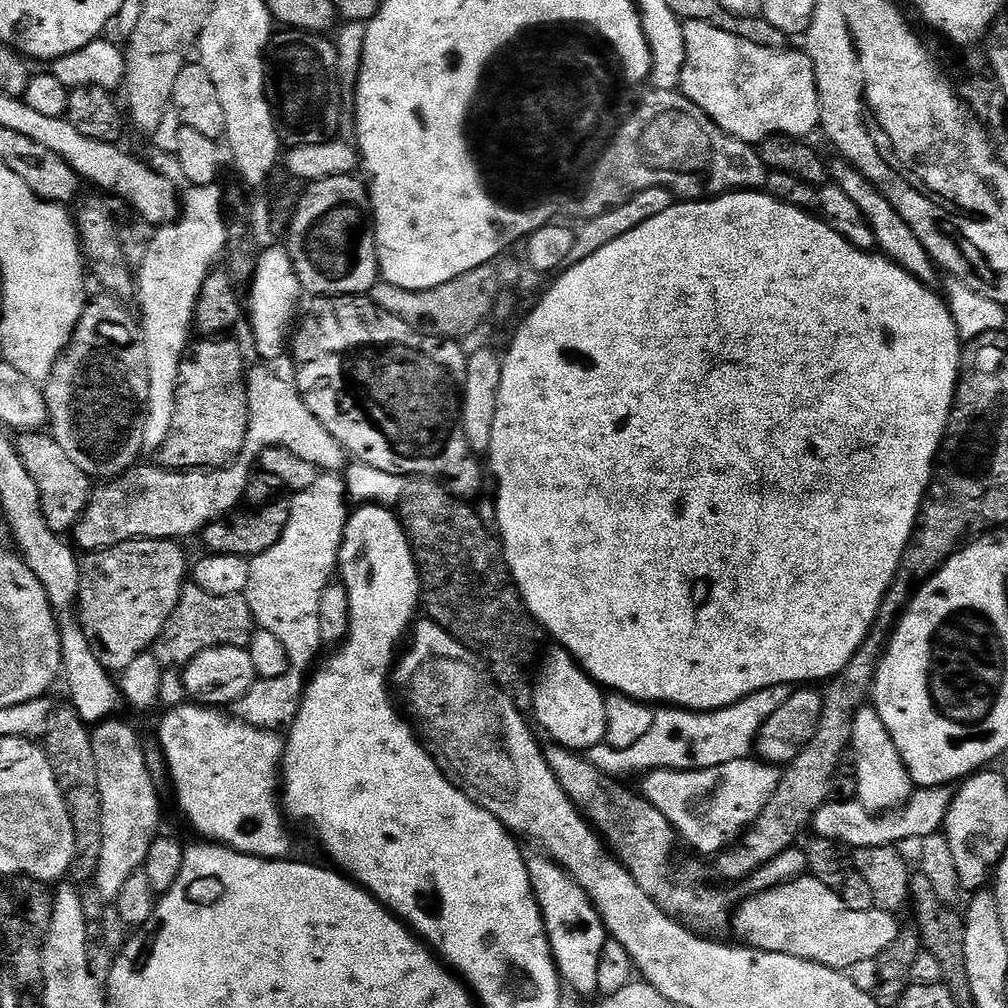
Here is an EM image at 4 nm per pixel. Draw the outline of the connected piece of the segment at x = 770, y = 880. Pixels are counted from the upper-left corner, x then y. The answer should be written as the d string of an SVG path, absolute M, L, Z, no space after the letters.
M549 743L544 748L544 757L550 770L554 770L562 790L566 790L568 797L591 821L597 833L603 834L606 840L608 838L607 843L620 863L628 869L634 882L638 882L638 886L646 890L648 897L663 912L678 921L683 921L697 933L720 934L716 932L722 931L727 924L729 927L730 913L741 900L754 896L757 892L789 884L791 880L797 880L799 876L808 872L807 851L803 847L793 846L778 854L778 858L770 858L766 866L759 868L747 880L739 881L738 886L725 887L728 888L725 892L708 888L708 872L704 869L703 859L692 858L696 860L688 860L685 864L676 861L676 844L678 845L676 829L672 827L666 814L662 814L662 810L655 808L643 795L636 793L635 796L630 789L615 784L620 782L609 778L603 771L600 773L590 761L584 760L588 758L581 753L573 752L570 748Z

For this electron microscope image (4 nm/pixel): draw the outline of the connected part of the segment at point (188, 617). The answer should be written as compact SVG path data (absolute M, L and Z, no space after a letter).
M188 582L185 583L184 592L180 595L174 614L168 619L168 624L164 628L162 644L168 647L168 652L177 660L177 665L183 666L198 654L202 654L202 650L226 646L247 648L257 630L257 622L243 595L206 594L206 590Z

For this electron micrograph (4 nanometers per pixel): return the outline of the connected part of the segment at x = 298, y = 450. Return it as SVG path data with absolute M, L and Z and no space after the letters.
M260 366L264 368L256 368L251 369L248 372L248 405L250 406L250 418L248 419L248 433L246 434L246 442L244 443L243 450L240 451L239 456L236 457L235 460L232 461L231 464L217 468L215 470L165 470L163 467L155 466L156 468L140 468L141 466L133 466L128 469L127 472L124 473L123 476L118 476L114 480L109 480L107 482L101 483L99 487L95 489L92 493L92 497L88 500L88 505L86 506L86 510L82 514L82 518L77 522L76 527L74 529L74 537L76 536L76 540L74 539L74 544L77 549L81 553L87 554L90 552L100 552L104 548L109 548L110 546L118 546L122 542L126 542L127 540L174 540L179 541L181 539L180 536L192 536L195 534L203 533L205 526L207 524L212 524L215 520L219 520L231 513L233 509L237 507L236 503L241 503L244 500L244 491L246 490L246 486L248 485L248 478L250 473L253 471L254 465L259 461L260 455L264 453L267 448L286 448L293 452L294 454L298 454L300 458L305 460L306 462L310 462L314 465L317 470L323 470L328 474L336 474L341 470L340 467L343 466L344 460L346 461L346 453L344 448L340 445L340 443L333 438L330 433L326 430L326 426L322 426L322 422L318 422L318 418L314 418L314 414L312 411L306 406L306 402L304 401L303 396L300 395L295 383L283 380L282 377L279 376L276 372L271 372L271 367L268 366Z

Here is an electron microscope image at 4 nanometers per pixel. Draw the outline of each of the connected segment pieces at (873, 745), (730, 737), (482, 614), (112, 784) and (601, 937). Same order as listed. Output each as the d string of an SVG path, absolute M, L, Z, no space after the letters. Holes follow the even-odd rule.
M865 706L854 718L854 734L852 735L851 751L856 752L856 792L858 801L872 813L894 812L903 807L911 799L914 785L906 766L902 762L902 754L898 754L898 746L894 746L894 738L890 738L890 730L886 728L886 722L882 722L875 707Z
M789 685L770 686L750 694L734 706L726 706L713 712L692 712L689 708L664 706L657 711L654 726L640 741L626 750L611 749L607 754L609 773L617 777L631 772L647 774L659 768L673 768L679 772L693 772L696 768L713 768L726 762L738 762L753 755L760 739L760 731L770 714L777 712L790 698L793 689ZM612 771L612 772L611 772ZM620 775L620 776L619 776Z
M412 478L405 484L408 485L405 486L404 493L400 496L398 515L400 523L404 526L404 532L408 536L408 541L412 544L412 553L416 556L416 564L420 567L423 611L427 613L438 626L442 626L446 629L458 643L466 645L471 652L476 653L476 655L483 660L484 665L488 668L489 672L492 673L492 677L500 683L500 689L508 693L509 698L516 703L517 708L521 710L531 709L532 703L534 702L538 665L541 663L542 649L545 647L544 640L546 641L546 633L544 629L541 628L539 622L528 613L528 608L524 604L524 599L520 596L520 591L516 589L516 583L512 577L512 572L508 568L508 559L504 557L503 543L498 539L497 533L493 531L493 529L491 532L491 530L484 525L483 518L468 505L471 503L469 503L467 499L455 496L453 492L449 492L441 481L435 478Z
M109 718L91 729L102 798L102 858L98 858L94 885L101 898L108 900L104 902L114 902L127 880L143 869L150 846L162 832L160 796L148 768L148 752L135 726L120 719Z
M539 855L527 857L528 873L561 981L582 996L595 997L598 993L598 958L602 958L602 946L610 939L608 931L586 890L578 886L562 865L547 855Z

